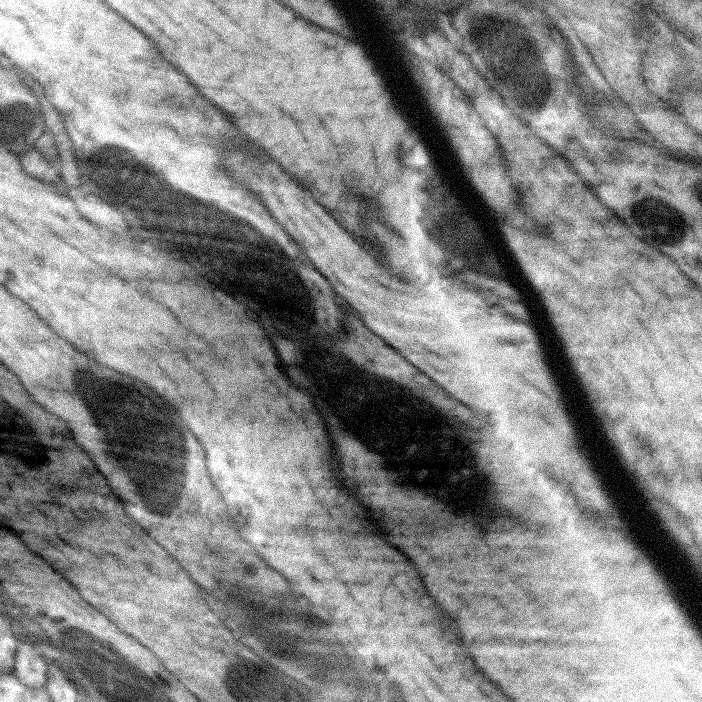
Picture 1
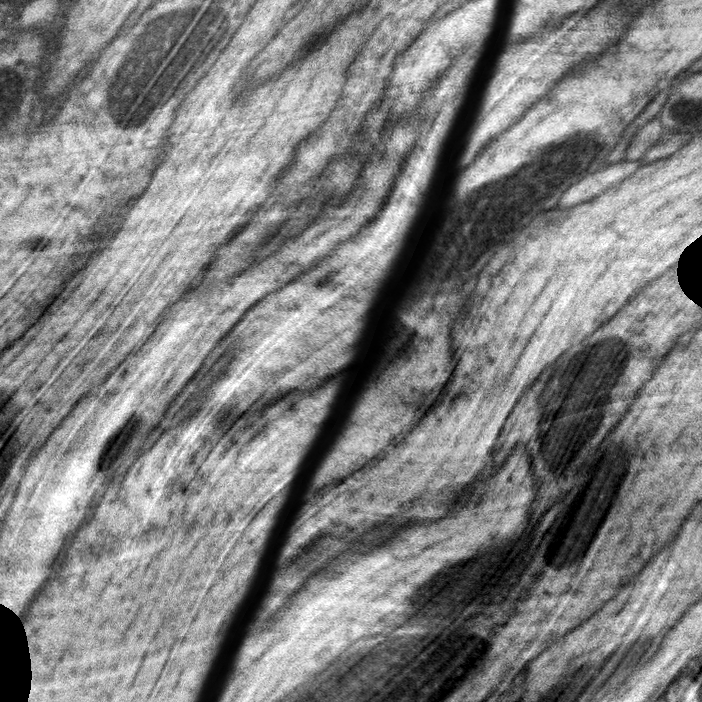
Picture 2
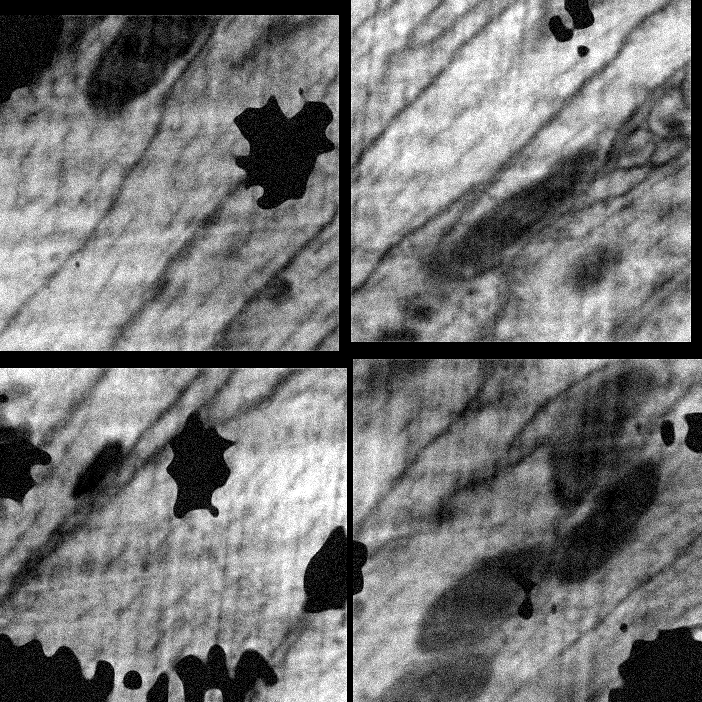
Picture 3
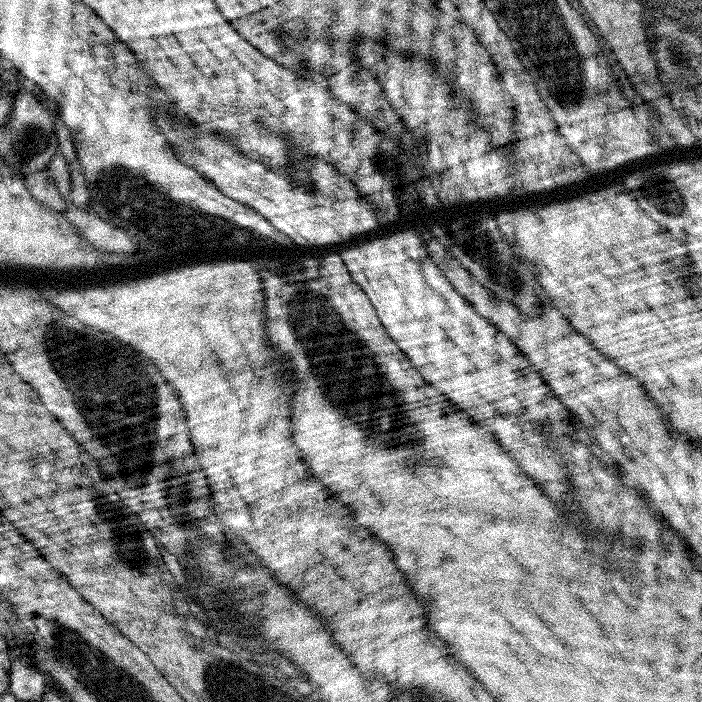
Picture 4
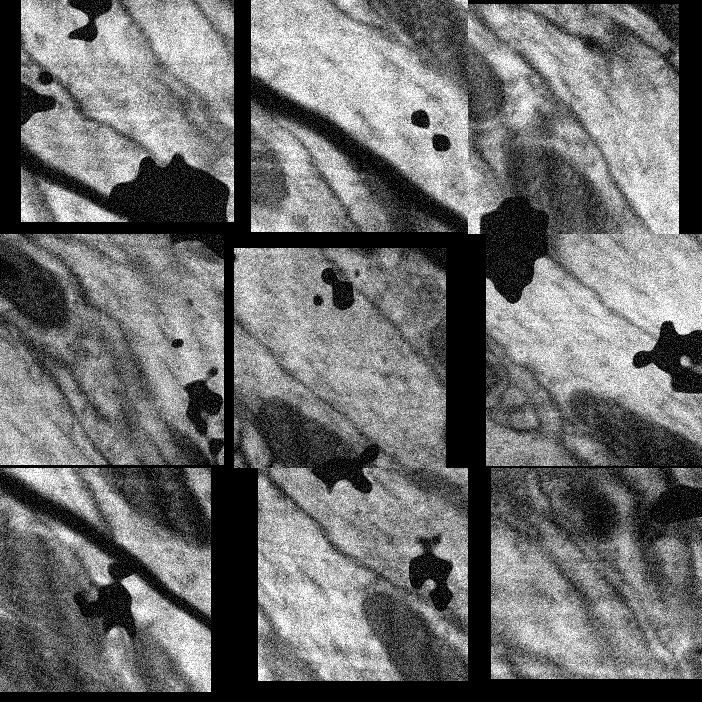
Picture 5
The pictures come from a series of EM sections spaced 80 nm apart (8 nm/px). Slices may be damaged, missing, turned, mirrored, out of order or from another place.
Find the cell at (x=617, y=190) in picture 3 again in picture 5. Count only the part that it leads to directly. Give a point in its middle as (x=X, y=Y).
(x=352, y=4)

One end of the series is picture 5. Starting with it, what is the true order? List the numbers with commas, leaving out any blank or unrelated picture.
5, 1, 4, 2, 3

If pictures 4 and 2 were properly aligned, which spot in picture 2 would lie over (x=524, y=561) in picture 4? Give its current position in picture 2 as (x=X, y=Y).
(x=197, y=565)

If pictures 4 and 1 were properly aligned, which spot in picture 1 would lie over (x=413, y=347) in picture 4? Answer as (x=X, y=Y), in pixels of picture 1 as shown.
(x=445, y=374)

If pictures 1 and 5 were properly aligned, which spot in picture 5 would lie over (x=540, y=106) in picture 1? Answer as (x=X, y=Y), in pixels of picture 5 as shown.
(x=613, y=539)

